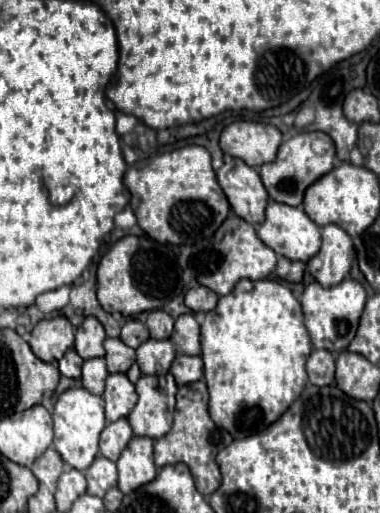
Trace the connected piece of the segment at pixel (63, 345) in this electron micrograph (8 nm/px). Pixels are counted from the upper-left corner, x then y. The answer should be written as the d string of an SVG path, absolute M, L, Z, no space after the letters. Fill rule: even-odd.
M43 318L31 330L29 346L37 358L43 362L57 362L63 354L73 348L73 326L67 318Z

